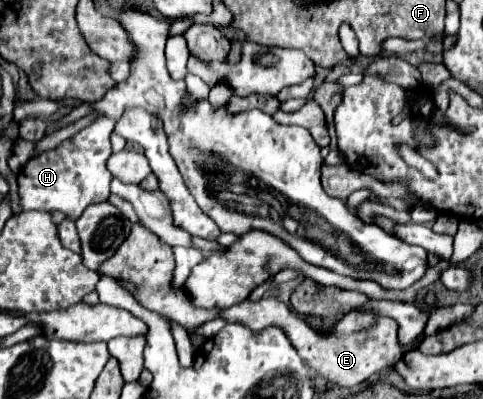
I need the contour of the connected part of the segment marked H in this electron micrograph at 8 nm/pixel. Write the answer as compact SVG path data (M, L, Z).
M101 116L91 126L63 140L57 148L31 158L17 178L23 210L61 210L67 218L75 220L89 204L105 202L111 194L109 186L113 180L109 170L105 168L105 162L111 156L109 136L113 132L113 126L113 118Z

